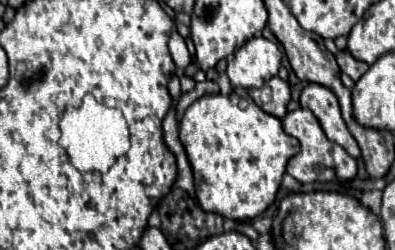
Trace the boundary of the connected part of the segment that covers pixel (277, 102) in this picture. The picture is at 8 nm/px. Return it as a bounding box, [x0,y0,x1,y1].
[250,76,290,118]

